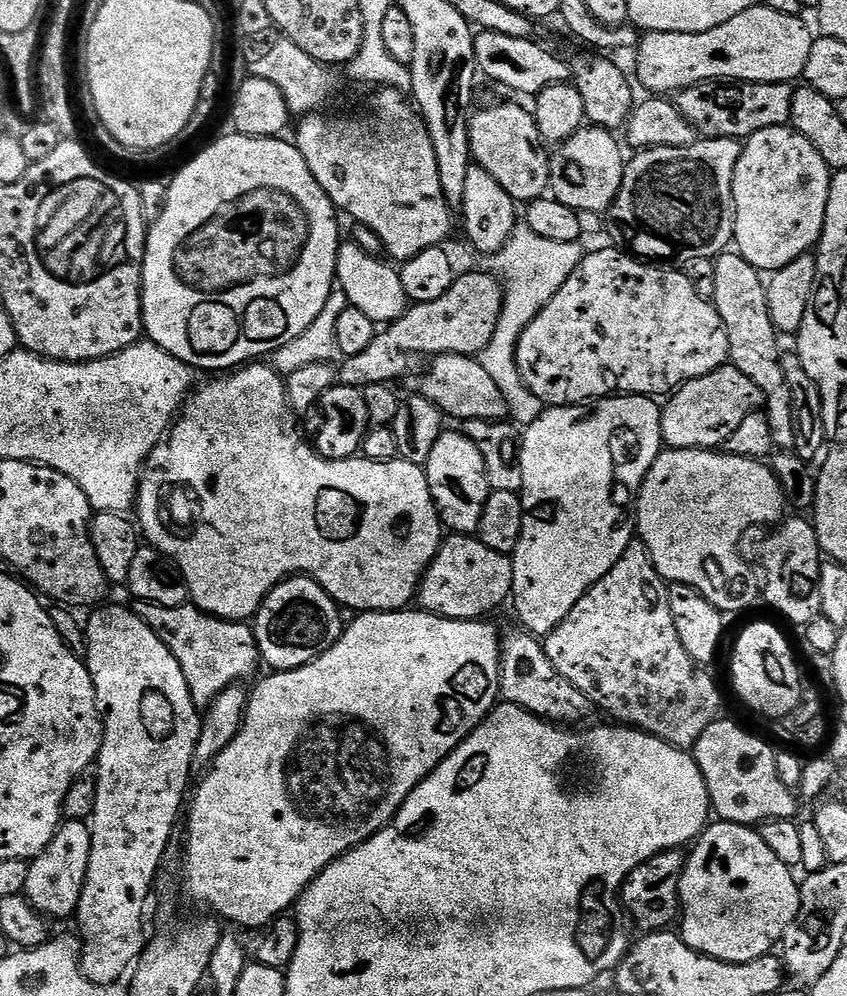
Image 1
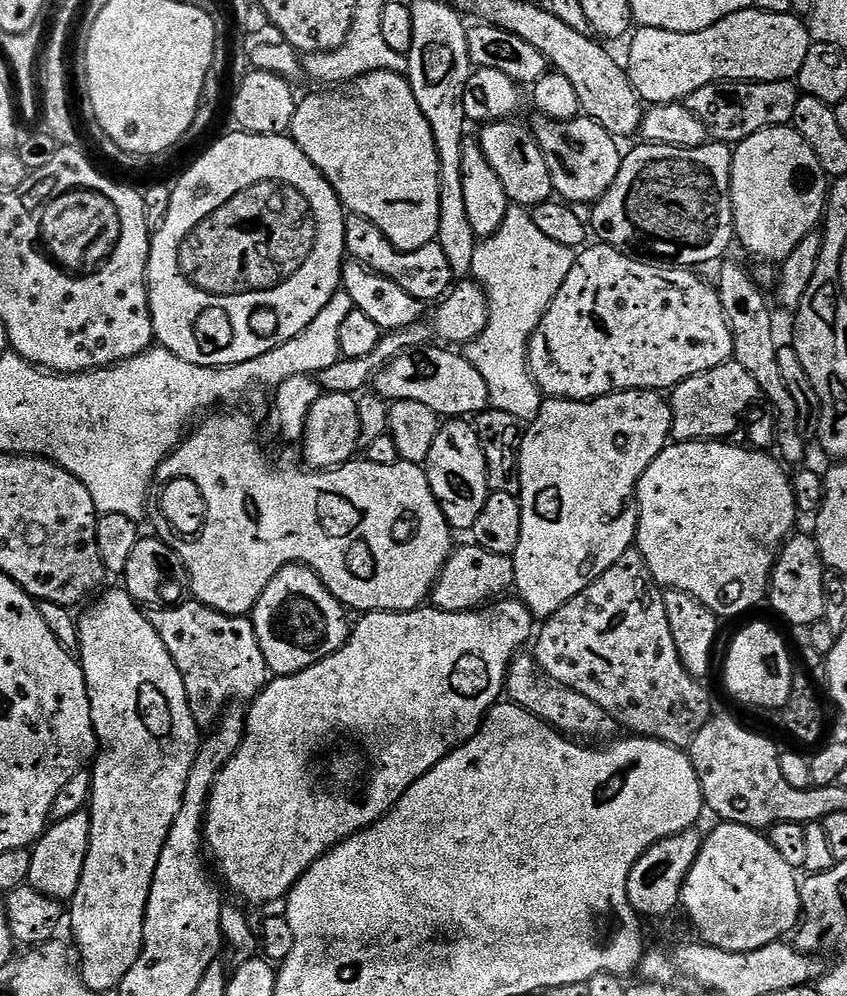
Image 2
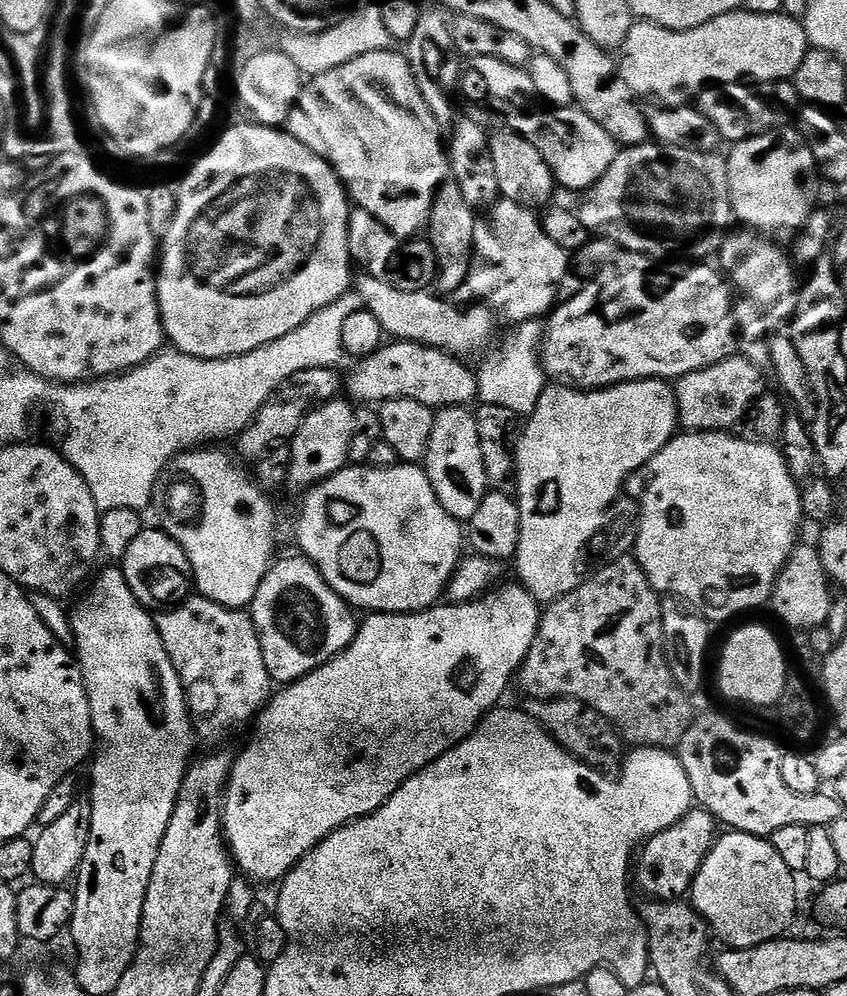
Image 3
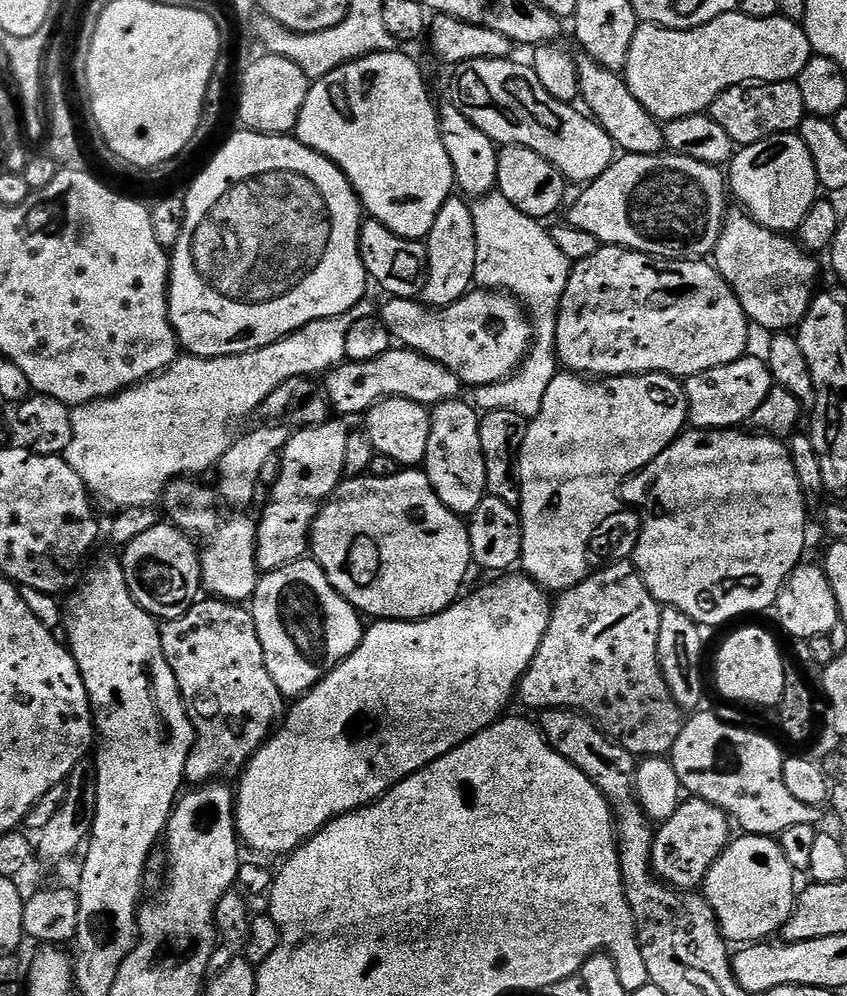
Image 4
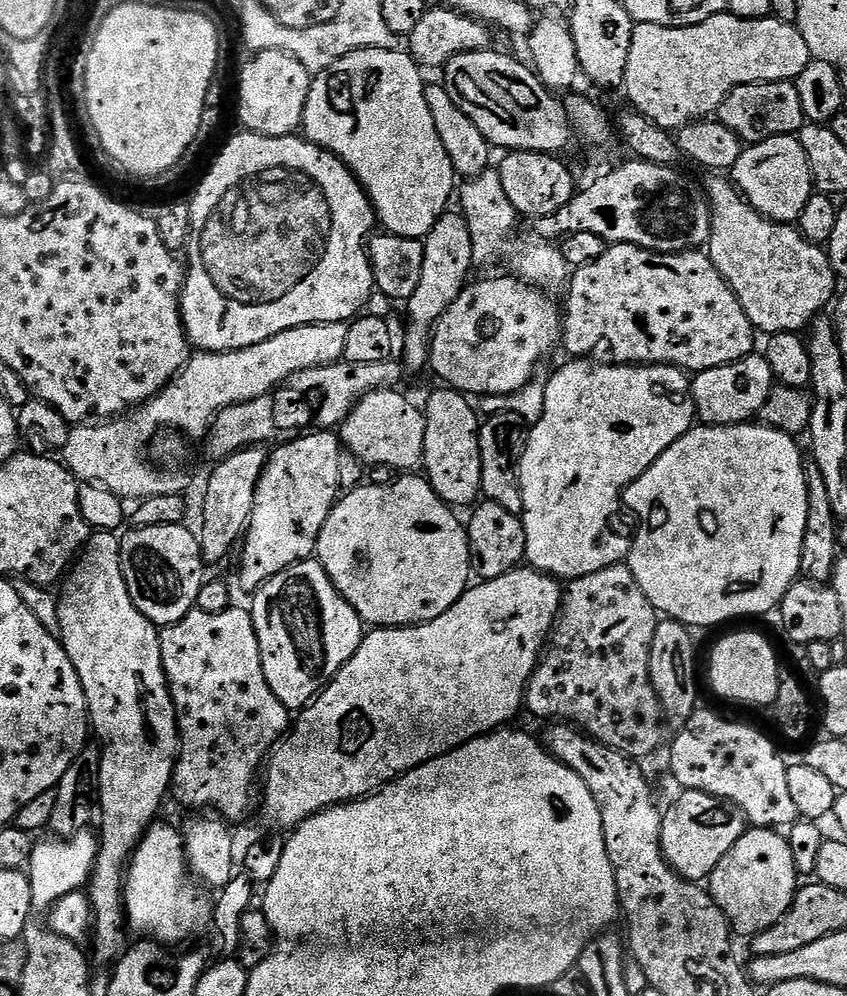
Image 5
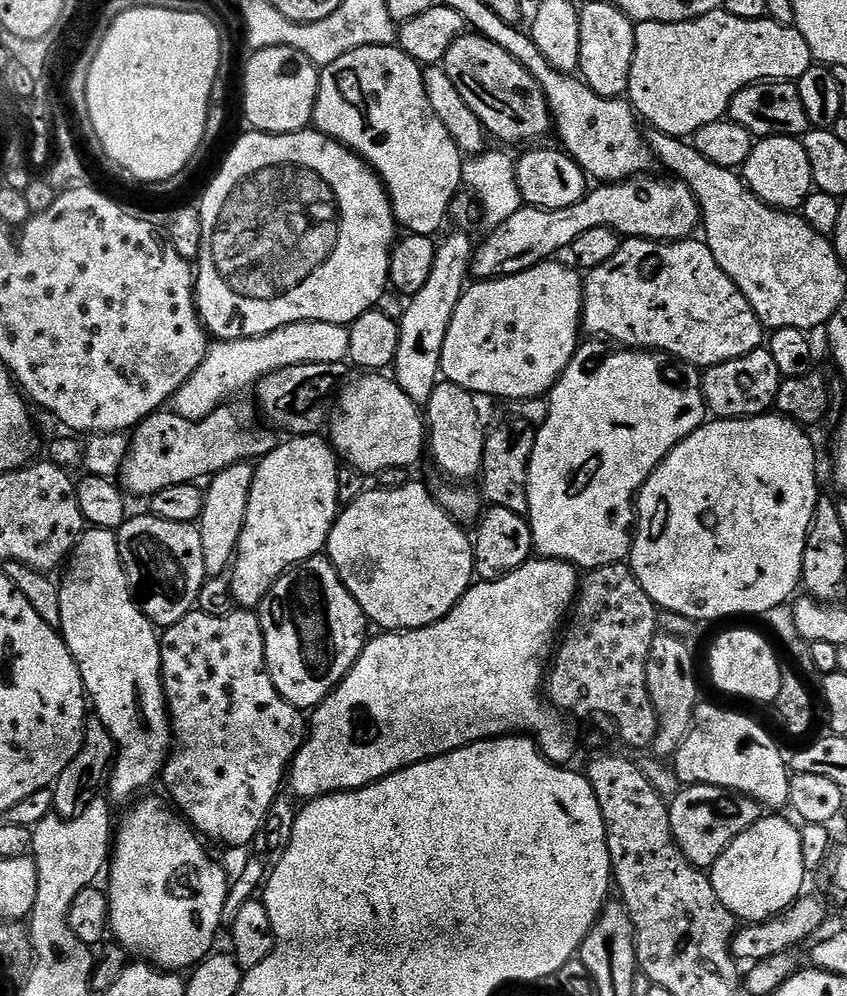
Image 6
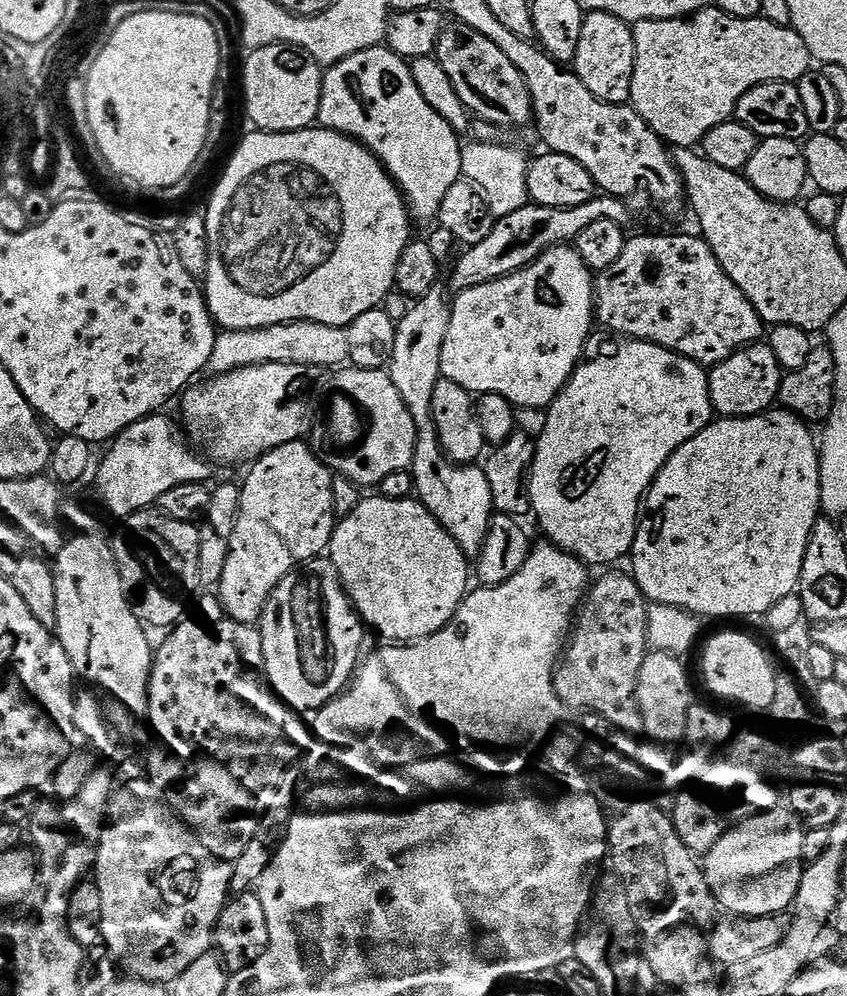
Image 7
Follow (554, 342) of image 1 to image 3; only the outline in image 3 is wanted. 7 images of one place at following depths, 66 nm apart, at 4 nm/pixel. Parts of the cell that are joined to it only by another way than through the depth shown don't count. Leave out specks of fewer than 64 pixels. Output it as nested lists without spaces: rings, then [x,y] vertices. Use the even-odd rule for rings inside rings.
[[[593,239],[583,250],[575,253],[568,269],[568,276],[560,285],[558,303],[547,317],[542,337],[542,363],[545,373],[551,379],[552,376],[556,379],[553,381],[564,381],[581,390],[595,390],[598,388],[611,388],[614,384],[625,384],[631,380],[667,380],[675,382],[681,376],[694,374],[698,370],[714,366],[718,362],[722,362],[726,357],[733,355],[738,348],[736,320],[732,317],[734,292],[729,281],[715,267],[712,269],[707,268],[708,266],[704,262],[657,262],[637,252],[628,252],[608,240]]]

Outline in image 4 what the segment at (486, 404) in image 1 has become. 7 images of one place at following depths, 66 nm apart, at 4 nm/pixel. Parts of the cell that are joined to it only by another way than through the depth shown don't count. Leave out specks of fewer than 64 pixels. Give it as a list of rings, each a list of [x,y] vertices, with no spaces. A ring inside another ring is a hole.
[[[393,346],[379,358],[370,358],[370,362],[348,360],[337,364],[326,376],[327,402],[337,417],[349,418],[366,414],[375,404],[390,398],[413,400],[425,406],[435,406],[447,400],[457,399],[461,395],[460,379],[446,366],[436,360],[413,352],[411,348]]]

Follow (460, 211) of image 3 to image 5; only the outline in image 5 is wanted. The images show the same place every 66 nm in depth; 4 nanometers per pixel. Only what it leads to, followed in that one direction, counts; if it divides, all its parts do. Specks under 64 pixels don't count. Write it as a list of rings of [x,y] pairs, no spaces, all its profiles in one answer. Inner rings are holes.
[[[449,210],[423,239],[424,257],[422,276],[418,288],[406,301],[408,307],[408,333],[404,336],[404,360],[402,364],[409,373],[420,372],[429,367],[432,359],[432,334],[436,324],[450,310],[450,306],[462,294],[469,283],[472,272],[472,259],[477,255],[470,238],[470,226],[459,211]]]

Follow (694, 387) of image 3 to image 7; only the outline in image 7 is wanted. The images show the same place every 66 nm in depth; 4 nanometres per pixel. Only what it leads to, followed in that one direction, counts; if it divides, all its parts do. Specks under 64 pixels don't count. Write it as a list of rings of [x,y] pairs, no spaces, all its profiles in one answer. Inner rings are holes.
[[[757,342],[740,348],[722,363],[711,365],[708,372],[713,413],[720,418],[735,418],[767,412],[777,403],[781,379],[780,363],[778,358],[774,358],[774,350],[770,350],[768,343]]]

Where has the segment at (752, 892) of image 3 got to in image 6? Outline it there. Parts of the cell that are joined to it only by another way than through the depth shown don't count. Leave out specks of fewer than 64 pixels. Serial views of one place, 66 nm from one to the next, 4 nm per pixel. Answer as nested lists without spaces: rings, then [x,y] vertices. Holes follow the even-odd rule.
[[[780,814],[764,815],[768,816],[762,817],[757,824],[749,823],[744,832],[738,834],[734,842],[730,842],[721,856],[716,859],[716,865],[710,869],[712,885],[718,898],[722,898],[722,906],[726,906],[726,910],[730,910],[740,922],[770,920],[774,916],[779,916],[792,907],[805,891],[806,873],[802,862],[800,828],[792,825],[788,820],[783,820]]]

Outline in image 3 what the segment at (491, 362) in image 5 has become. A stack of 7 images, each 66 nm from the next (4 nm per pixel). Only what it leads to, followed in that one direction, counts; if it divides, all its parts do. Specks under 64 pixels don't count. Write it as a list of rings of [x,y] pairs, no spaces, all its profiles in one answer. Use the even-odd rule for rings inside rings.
[[[367,274],[355,277],[354,292],[367,312],[378,318],[385,334],[396,342],[424,344],[428,348],[447,352],[450,356],[468,358],[466,356],[476,356],[479,352],[487,353],[496,336],[497,321],[492,309],[487,306],[475,306],[463,312],[452,304],[443,304],[439,295],[400,292],[394,286]]]

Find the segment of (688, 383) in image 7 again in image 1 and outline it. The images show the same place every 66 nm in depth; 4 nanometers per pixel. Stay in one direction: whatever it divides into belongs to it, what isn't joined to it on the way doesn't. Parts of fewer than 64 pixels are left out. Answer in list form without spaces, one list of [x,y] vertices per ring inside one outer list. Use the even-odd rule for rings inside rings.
[[[614,395],[600,398],[591,406],[569,406],[566,408],[545,407],[544,412],[532,424],[523,429],[520,442],[520,465],[522,466],[522,486],[520,501],[524,517],[522,518],[522,538],[518,538],[518,546],[512,551],[512,594],[511,607],[516,607],[516,616],[523,627],[537,638],[549,636],[555,628],[578,606],[578,602],[592,587],[594,587],[611,568],[616,565],[618,558],[632,544],[636,532],[634,509],[636,498],[640,495],[640,487],[644,484],[650,466],[660,457],[664,439],[662,438],[662,422],[664,413],[661,405],[650,396],[622,396]]]

